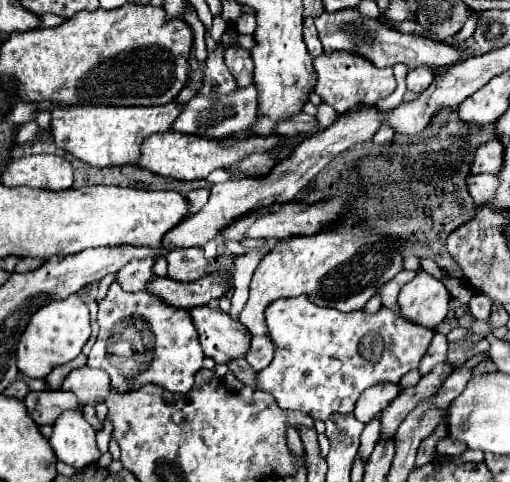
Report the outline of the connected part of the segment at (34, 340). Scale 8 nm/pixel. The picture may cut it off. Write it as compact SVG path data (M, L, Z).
M75 293L67 299L53 299L29 319L17 345L17 367L27 377L45 379L53 367L75 359L81 353L81 347L85 345L89 335L89 309L83 299L79 299L79 295Z

